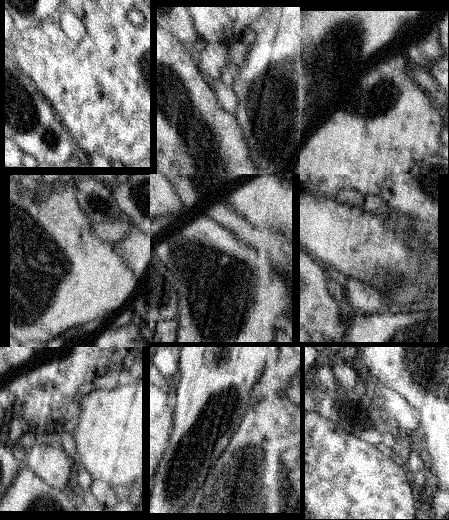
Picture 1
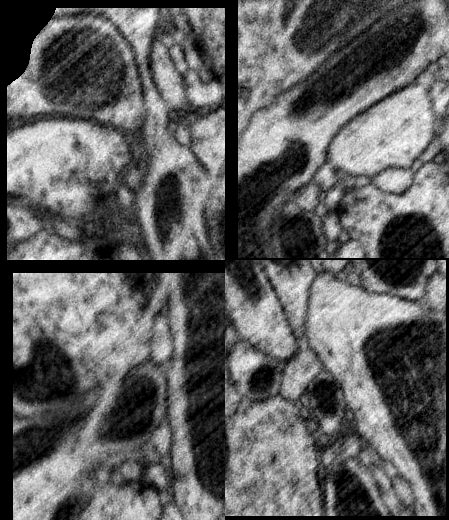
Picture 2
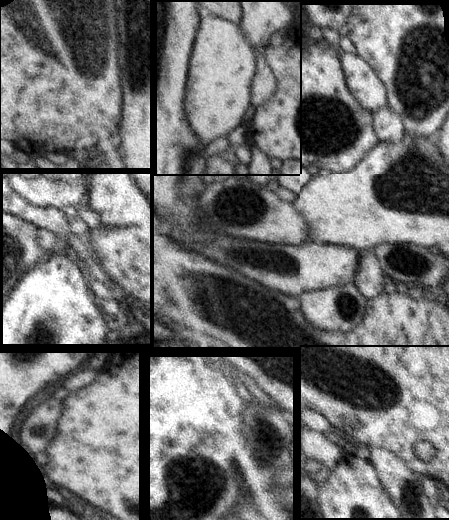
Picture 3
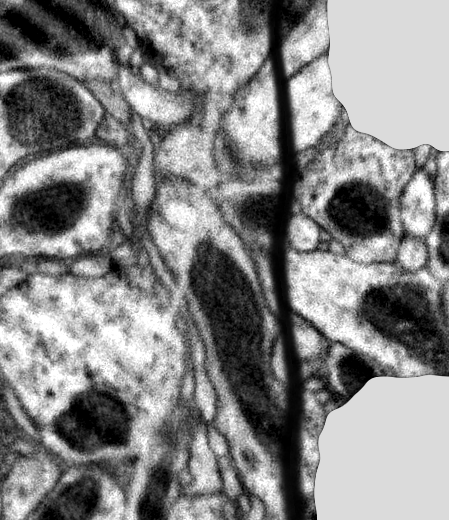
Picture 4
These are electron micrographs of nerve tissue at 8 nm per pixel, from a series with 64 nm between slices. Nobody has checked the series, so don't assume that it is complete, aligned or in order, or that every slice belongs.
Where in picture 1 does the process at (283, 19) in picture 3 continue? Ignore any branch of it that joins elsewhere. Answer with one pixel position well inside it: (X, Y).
(50, 461)

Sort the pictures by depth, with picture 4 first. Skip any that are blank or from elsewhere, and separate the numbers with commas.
4, 3, 2, 1

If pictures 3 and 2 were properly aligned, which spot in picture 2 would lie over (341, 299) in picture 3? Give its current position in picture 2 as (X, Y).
(259, 373)

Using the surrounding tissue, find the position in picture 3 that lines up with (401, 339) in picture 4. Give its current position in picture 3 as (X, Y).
(419, 209)

